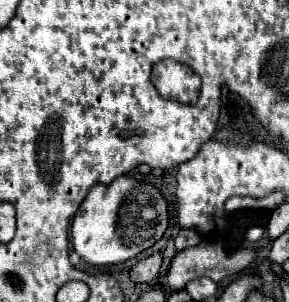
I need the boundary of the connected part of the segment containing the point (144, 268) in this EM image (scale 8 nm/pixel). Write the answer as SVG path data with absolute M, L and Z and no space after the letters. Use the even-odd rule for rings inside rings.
M154 253L154 255L138 261L138 263L132 267L130 275L132 275L132 279L134 279L136 283L150 283L150 281L154 281L154 279L158 277L160 267L162 267L162 255L160 255L160 253Z

